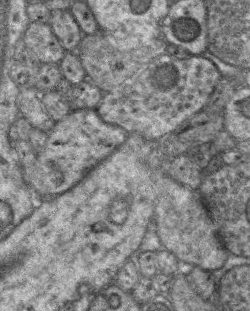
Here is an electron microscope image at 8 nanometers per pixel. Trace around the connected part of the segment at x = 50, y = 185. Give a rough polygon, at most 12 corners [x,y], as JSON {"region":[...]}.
{"region":[[72,110],[22,168],[38,198],[81,182],[127,138]]}

